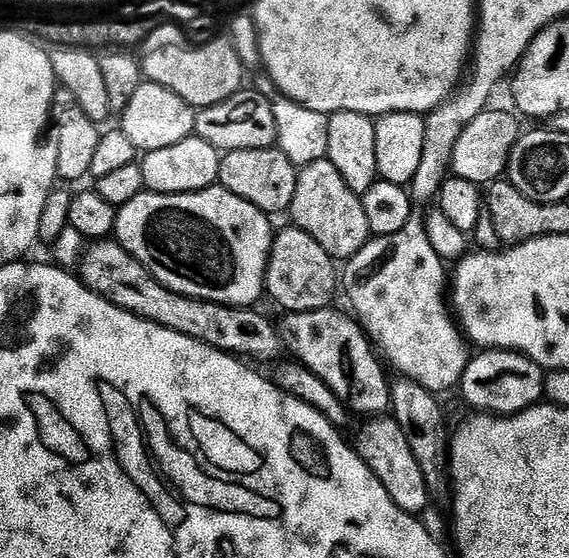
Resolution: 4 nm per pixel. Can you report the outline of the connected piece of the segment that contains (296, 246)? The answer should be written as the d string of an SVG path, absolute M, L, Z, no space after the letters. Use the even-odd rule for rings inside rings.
M289 227L290 229L278 229L273 243L270 244L270 262L266 264L266 288L265 292L271 297L276 304L282 309L287 309L290 315L295 313L311 313L317 309L327 308L331 304L330 301L334 297L334 292L340 289L340 273L336 268L334 258L328 255L328 251L324 251L324 247L320 247L320 243L316 243L316 239L312 239L312 235L308 235L304 230L297 227Z

